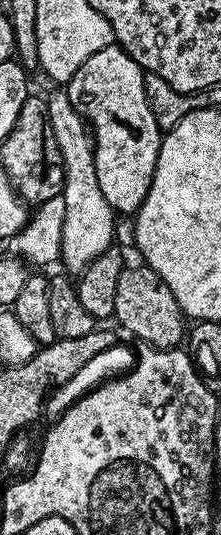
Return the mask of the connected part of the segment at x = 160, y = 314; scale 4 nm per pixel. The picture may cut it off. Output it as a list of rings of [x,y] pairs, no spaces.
[[[126,266],[123,274],[119,274],[113,316],[134,336],[134,341],[149,344],[152,348],[176,348],[186,339],[187,317],[179,302],[175,302],[175,294],[171,294],[167,282],[148,266],[140,267]]]

